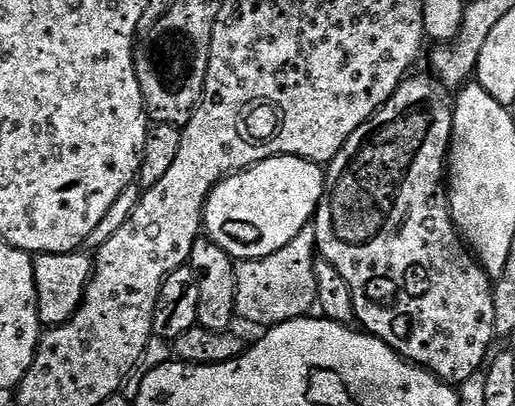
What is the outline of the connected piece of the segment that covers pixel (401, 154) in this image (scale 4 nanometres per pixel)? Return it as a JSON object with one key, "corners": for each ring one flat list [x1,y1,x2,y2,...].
{"corners":[[405,77,394,92,394,96,390,96,390,100,386,100,386,104,381,106,371,118,368,118,366,124,362,124,362,128,358,128,358,132,354,132,354,136,350,136,350,140,346,140,346,144,342,144,338,156,334,156,334,160,327,163,324,195,320,201,320,207,316,209,314,219,317,230,316,249,319,257,325,262,334,264,334,268,338,268,338,273,342,275,342,280,346,280,346,284,350,284,350,296,354,296,356,322,367,333,383,340,400,357,407,358,409,362,417,366,427,368,434,377,449,384,459,384,477,374,485,365,486,359,489,357,488,349,492,346,492,338,497,337,494,328,494,296,492,295,494,282,470,253,464,239,460,237,455,224,452,223,452,213,448,207,448,191,445,182,448,148,452,145,450,98,444,95,447,93,441,89,435,77,412,77]]}

